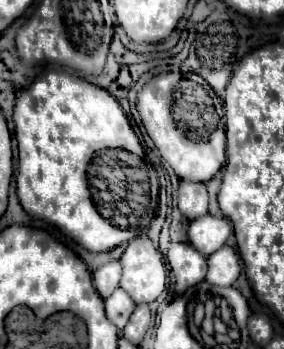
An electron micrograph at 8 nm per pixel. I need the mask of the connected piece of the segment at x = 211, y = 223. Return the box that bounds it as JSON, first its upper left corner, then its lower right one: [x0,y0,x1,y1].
[188,215,232,257]

